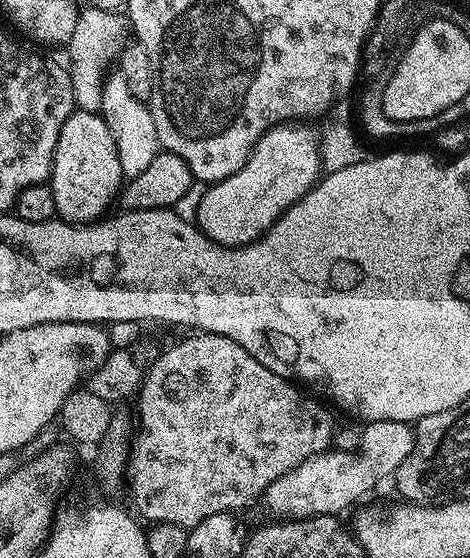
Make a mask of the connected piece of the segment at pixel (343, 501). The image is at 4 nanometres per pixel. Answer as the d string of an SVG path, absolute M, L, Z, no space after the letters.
M373 421L362 428L359 441L354 450L340 451L328 449L320 455L309 457L301 461L289 473L277 477L273 485L262 497L262 502L272 511L272 516L286 517L288 519L308 519L313 515L338 515L342 516L358 499L363 499L382 479L390 480L395 471L409 455L409 449L415 444L415 429L410 423L401 421Z

